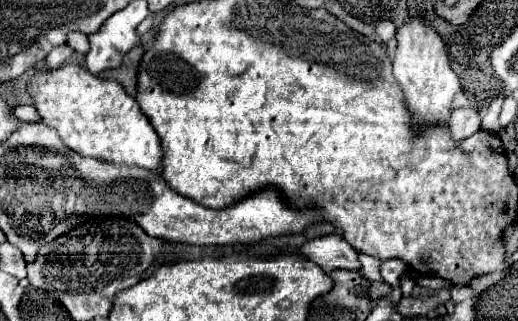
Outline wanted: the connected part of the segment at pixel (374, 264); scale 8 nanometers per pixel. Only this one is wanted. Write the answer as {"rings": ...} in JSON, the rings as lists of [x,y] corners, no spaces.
{"rings":[[[360,253],[360,261],[362,261],[362,273],[364,273],[366,279],[370,279],[370,281],[384,281],[380,277],[380,273],[378,273],[378,269],[380,269],[382,263],[376,257],[370,257],[370,255]]]}

